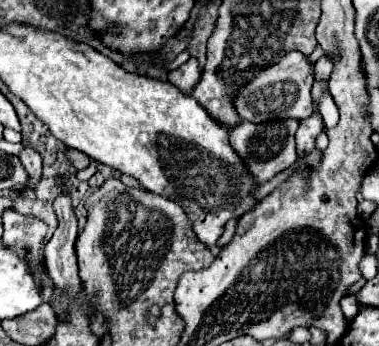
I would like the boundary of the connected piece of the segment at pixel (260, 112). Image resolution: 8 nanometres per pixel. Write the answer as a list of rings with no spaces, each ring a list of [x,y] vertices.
[[[287,53],[279,63],[263,69],[257,73],[233,99],[235,111],[241,121],[251,123],[265,123],[275,119],[307,119],[313,115],[313,99],[311,99],[311,85],[313,85],[313,65],[309,57],[303,53]]]

